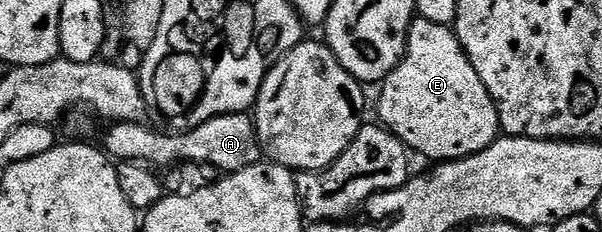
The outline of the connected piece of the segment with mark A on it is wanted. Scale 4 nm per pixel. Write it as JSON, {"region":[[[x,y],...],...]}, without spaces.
{"region":[[[249,112],[218,113],[200,126],[168,132],[170,134],[149,127],[147,124],[126,121],[111,124],[106,135],[107,154],[121,162],[141,162],[160,169],[178,162],[196,163],[202,167],[205,164],[214,165],[222,173],[251,167],[262,157],[261,143]]]}

